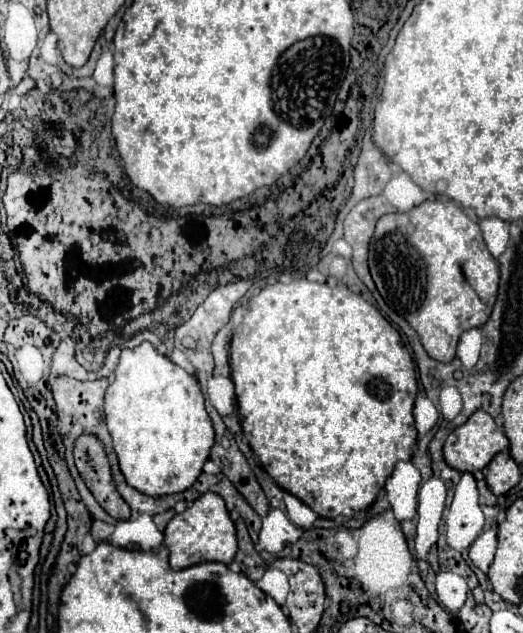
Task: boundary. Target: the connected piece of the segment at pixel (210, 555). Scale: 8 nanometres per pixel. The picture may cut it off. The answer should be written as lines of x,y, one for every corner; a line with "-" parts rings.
207,492
197,498
183,514
175,514
165,528
165,546
169,548
169,562
173,570
183,570
201,562
231,564
237,552
237,536
223,498

